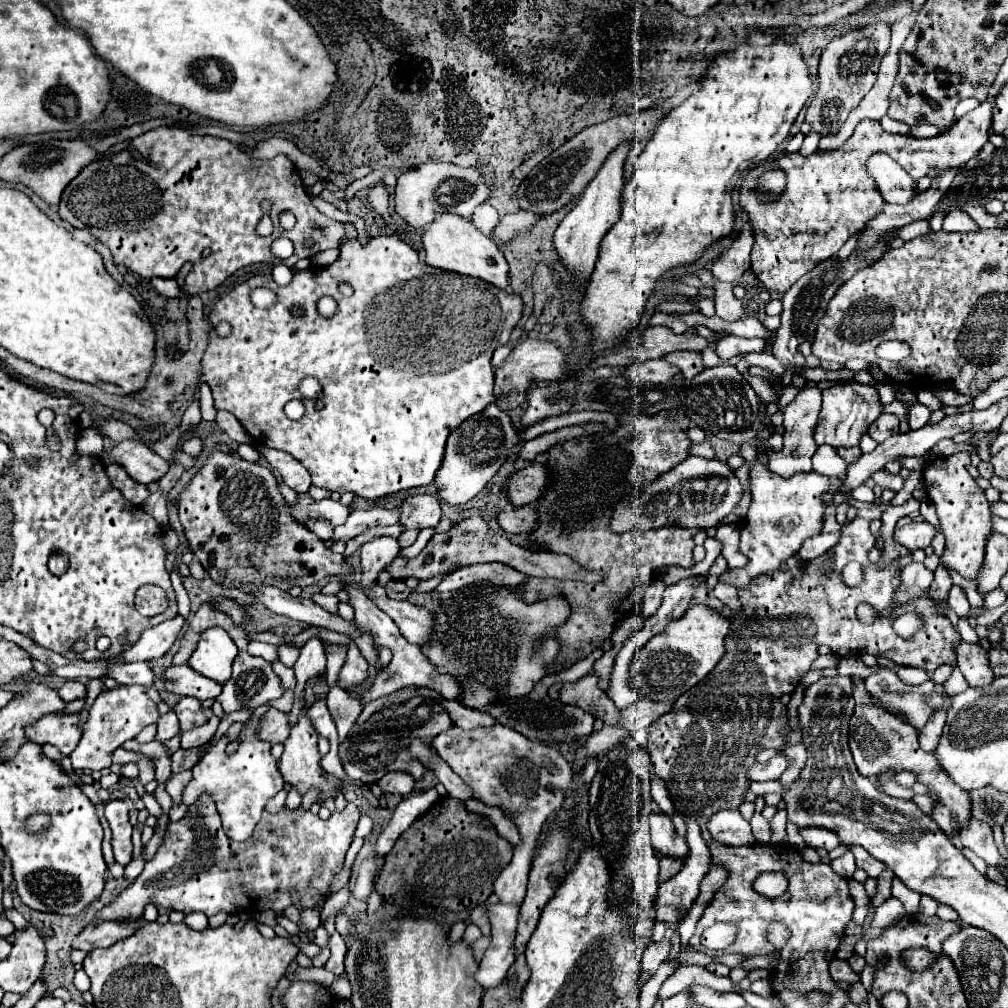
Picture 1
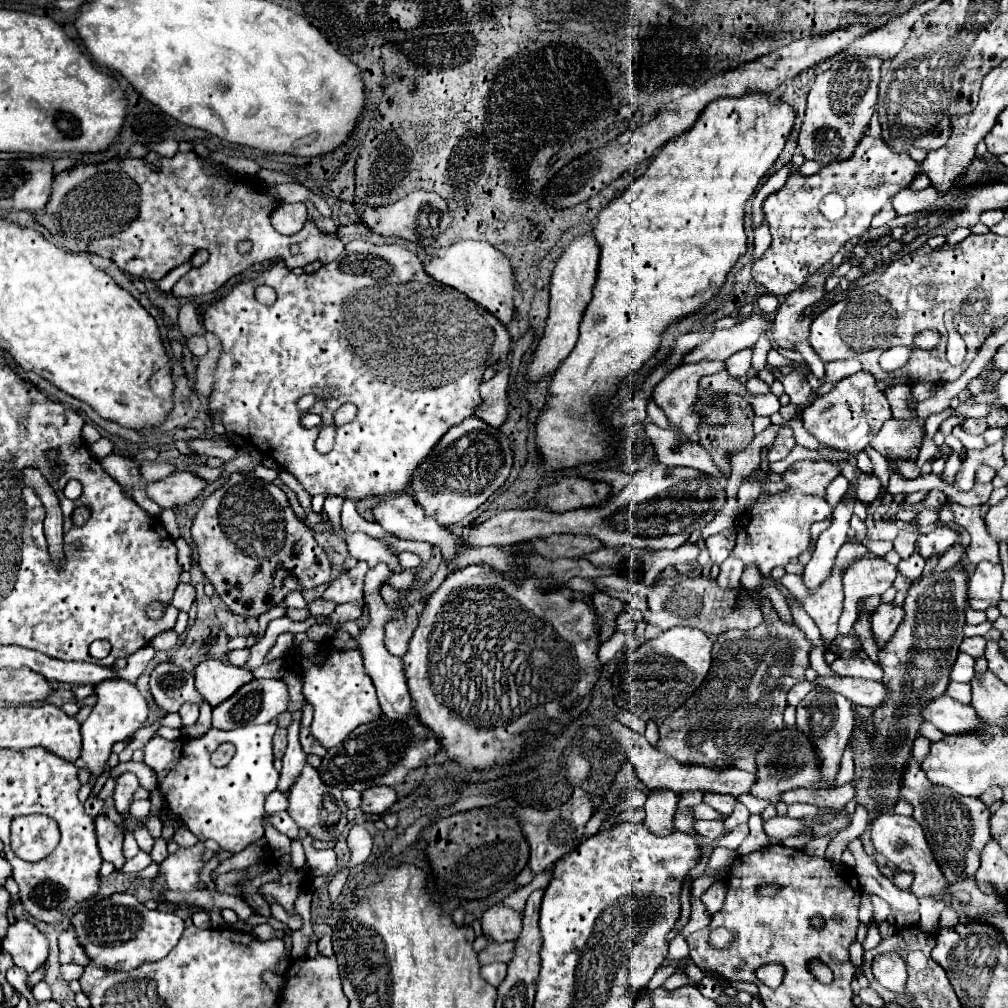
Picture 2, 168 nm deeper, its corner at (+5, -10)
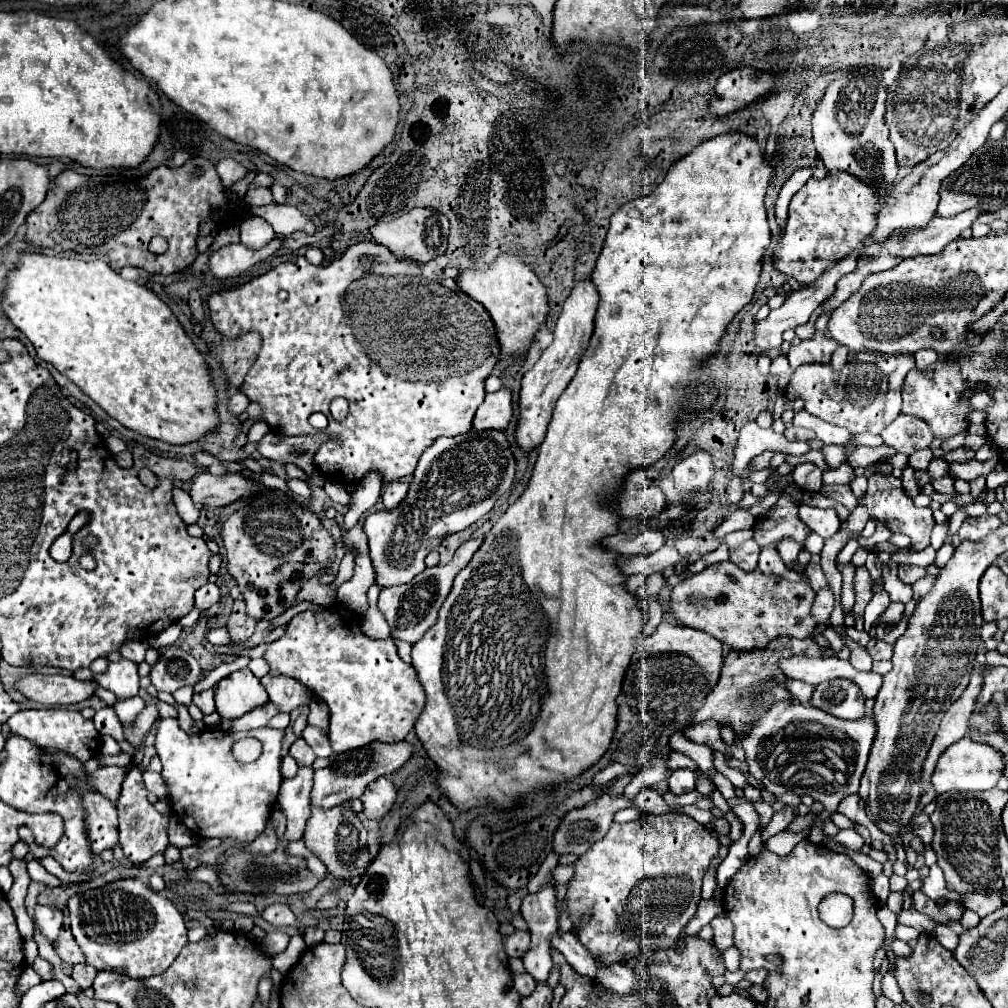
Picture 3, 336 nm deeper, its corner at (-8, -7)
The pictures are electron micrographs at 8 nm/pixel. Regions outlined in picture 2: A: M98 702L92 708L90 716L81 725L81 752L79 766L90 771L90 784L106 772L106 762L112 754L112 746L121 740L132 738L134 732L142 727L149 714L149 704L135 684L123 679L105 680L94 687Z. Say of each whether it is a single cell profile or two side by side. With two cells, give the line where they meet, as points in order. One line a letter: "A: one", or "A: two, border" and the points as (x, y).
A: one

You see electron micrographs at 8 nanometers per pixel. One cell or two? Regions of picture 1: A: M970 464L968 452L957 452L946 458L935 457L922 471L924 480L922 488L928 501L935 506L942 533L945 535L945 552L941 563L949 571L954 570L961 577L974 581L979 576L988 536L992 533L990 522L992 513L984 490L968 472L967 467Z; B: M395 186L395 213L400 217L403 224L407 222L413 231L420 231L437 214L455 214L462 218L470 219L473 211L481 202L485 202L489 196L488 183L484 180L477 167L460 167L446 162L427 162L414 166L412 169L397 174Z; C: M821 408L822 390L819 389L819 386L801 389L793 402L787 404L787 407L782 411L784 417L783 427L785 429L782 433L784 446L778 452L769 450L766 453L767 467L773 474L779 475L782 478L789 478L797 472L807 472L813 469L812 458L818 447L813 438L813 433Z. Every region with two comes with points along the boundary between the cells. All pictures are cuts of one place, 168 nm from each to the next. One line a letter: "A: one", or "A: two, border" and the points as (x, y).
A: one
B: one
C: one

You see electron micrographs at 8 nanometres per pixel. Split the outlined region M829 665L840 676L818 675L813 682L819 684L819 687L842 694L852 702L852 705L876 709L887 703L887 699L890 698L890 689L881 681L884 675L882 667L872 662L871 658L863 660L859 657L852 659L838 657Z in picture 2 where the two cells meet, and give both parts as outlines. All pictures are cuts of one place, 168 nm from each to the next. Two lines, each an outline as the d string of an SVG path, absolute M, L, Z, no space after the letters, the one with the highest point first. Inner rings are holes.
M859 657L852 659L836 658L831 664L831 668L840 676L846 675L858 679L881 681L884 672L878 663L872 662L871 658L864 660Z
M819 676L813 680L819 687L829 688L833 692L848 698L852 705L879 708L887 703L891 691L882 681L858 679L850 676Z

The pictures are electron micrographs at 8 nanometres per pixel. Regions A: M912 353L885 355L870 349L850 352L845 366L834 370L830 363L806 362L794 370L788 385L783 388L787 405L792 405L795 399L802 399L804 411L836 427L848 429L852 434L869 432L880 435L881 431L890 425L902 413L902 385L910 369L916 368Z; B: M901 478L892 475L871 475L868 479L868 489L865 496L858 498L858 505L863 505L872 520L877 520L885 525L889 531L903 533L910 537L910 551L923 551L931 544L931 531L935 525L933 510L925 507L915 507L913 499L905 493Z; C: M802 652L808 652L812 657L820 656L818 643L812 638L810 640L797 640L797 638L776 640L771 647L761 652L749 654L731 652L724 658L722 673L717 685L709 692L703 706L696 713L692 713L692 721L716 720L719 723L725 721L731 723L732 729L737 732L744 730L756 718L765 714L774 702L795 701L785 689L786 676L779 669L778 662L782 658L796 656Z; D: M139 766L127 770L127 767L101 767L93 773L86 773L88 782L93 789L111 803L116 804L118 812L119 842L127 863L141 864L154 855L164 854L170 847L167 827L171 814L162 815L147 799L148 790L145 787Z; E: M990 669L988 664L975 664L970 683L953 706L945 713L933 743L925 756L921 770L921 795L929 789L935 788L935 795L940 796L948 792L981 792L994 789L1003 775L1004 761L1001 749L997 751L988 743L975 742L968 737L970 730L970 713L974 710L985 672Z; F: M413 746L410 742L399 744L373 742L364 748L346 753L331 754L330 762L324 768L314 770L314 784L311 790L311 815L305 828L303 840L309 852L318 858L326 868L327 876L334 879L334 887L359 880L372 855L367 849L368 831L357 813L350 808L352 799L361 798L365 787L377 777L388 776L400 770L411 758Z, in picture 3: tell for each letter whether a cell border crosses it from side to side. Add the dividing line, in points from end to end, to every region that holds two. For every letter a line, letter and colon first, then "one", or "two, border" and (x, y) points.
A: one
B: one
C: one
D: two, border (127, 770), (123, 776), (120, 792), (115, 802)
E: two, border (967, 736), (965, 735), (953, 742), (938, 757), (931, 776), (933, 786)
F: two, border (349, 802), (346, 801), (333, 808), (312, 808)

